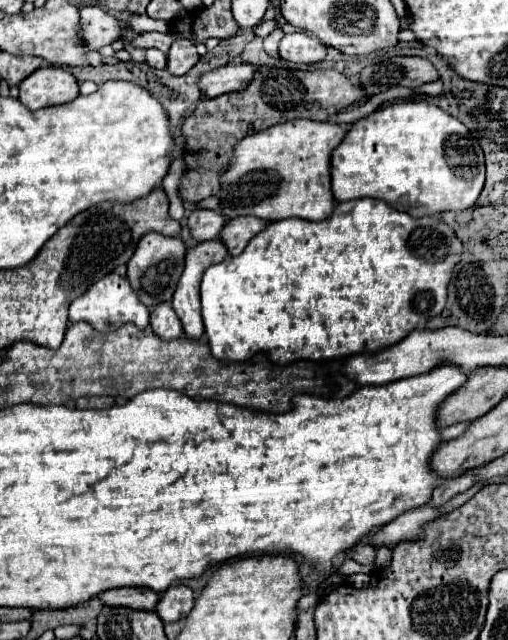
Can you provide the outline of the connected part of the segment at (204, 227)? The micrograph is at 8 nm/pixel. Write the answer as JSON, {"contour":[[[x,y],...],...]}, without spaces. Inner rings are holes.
{"contour":[[[201,208],[201,210],[193,210],[193,214],[189,216],[189,230],[197,242],[219,238],[223,226],[225,226],[225,216],[215,210]]]}

